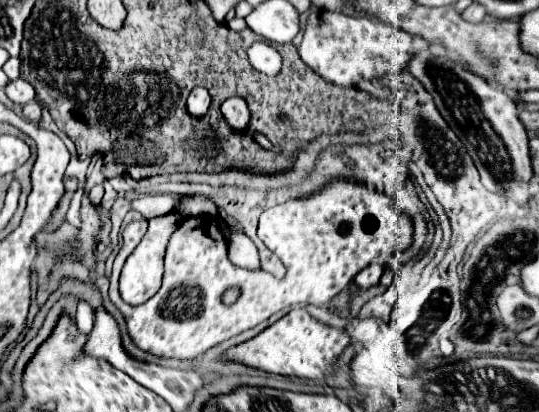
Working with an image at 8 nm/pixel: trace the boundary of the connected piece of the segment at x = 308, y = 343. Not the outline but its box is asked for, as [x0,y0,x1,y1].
[228,310,350,380]

